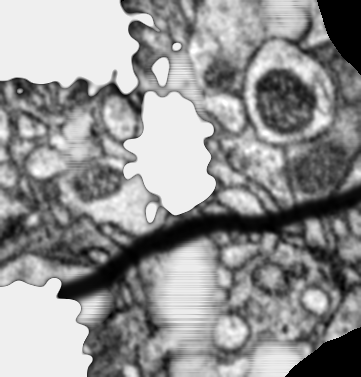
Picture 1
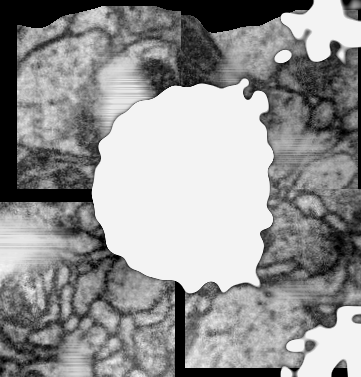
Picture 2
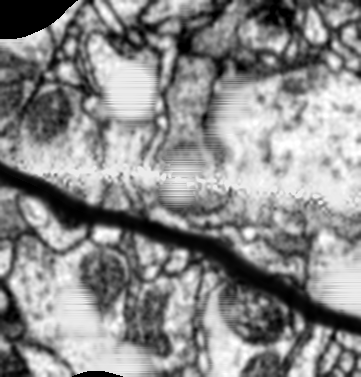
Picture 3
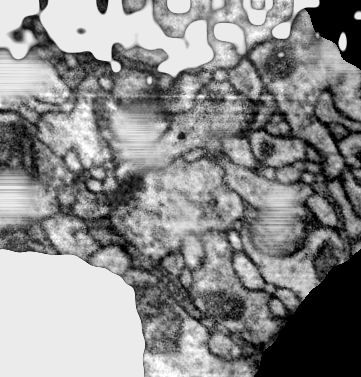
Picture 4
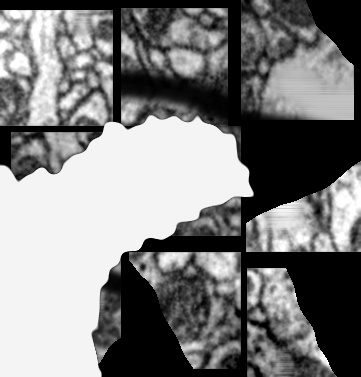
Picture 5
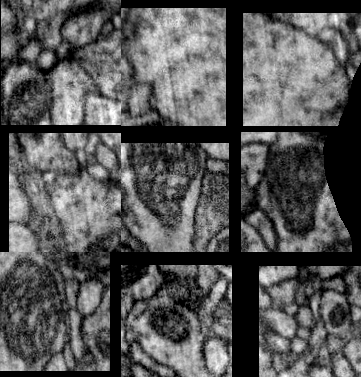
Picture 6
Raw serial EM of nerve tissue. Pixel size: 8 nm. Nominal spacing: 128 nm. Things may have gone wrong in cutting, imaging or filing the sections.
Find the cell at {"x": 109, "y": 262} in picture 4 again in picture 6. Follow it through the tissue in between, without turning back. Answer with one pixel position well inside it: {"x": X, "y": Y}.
{"x": 16, "y": 240}

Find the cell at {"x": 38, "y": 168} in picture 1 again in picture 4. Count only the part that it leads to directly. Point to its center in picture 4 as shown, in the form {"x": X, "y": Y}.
{"x": 272, "y": 151}

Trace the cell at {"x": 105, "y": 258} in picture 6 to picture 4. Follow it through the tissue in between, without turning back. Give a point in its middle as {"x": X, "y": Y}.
{"x": 165, "y": 206}

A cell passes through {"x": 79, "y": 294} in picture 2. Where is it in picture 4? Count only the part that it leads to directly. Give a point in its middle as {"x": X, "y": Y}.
{"x": 289, "y": 174}

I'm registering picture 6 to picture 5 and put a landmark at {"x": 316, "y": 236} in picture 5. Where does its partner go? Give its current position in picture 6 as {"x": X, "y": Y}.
{"x": 140, "y": 365}

